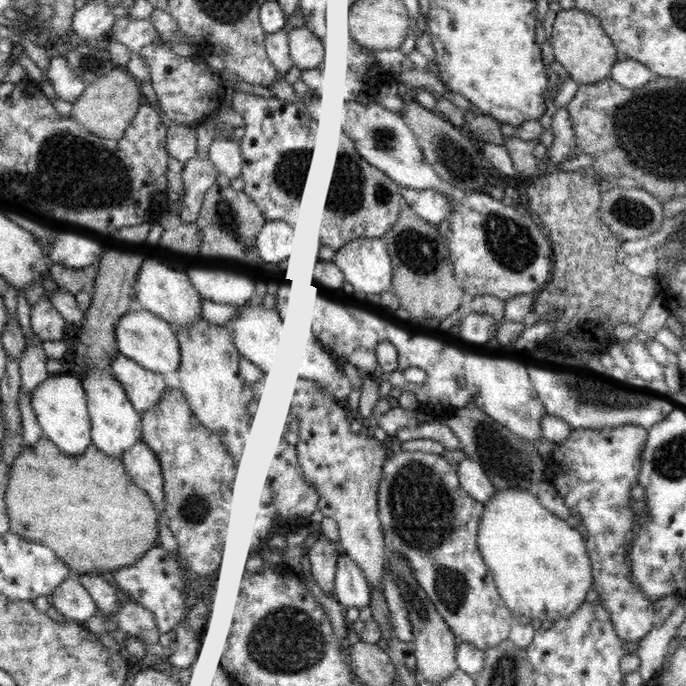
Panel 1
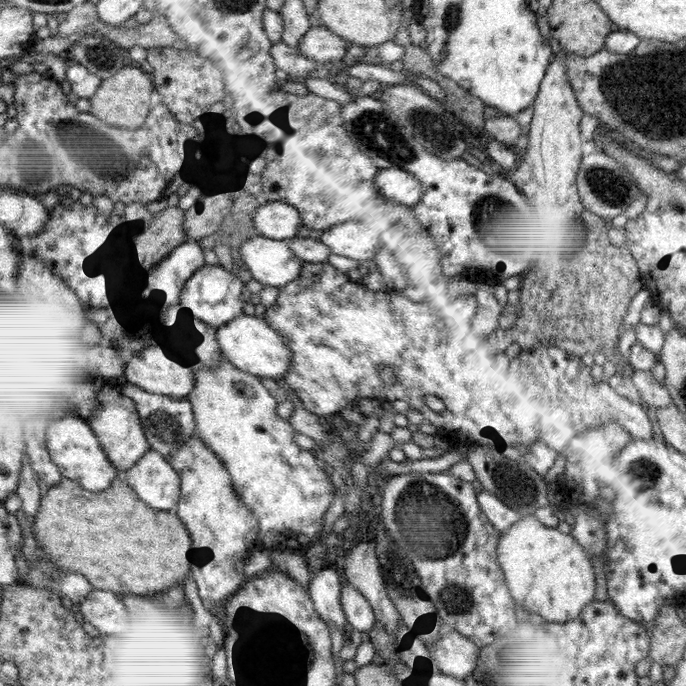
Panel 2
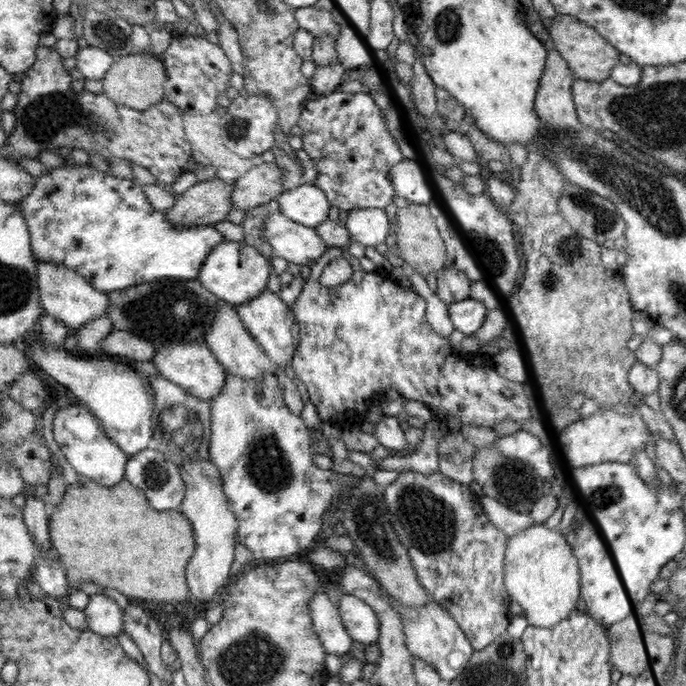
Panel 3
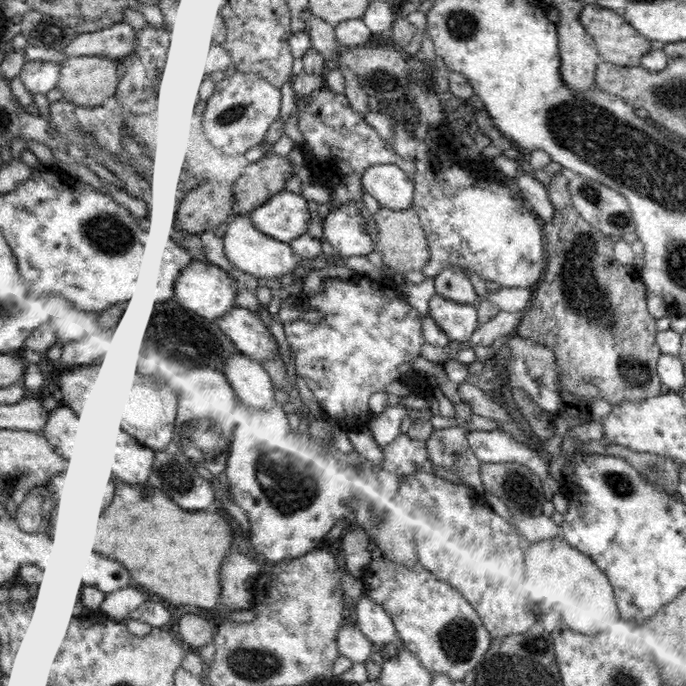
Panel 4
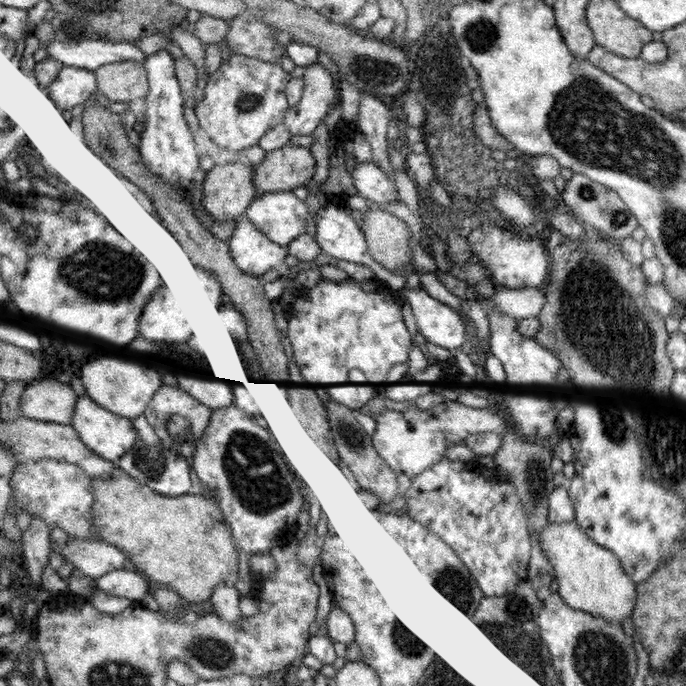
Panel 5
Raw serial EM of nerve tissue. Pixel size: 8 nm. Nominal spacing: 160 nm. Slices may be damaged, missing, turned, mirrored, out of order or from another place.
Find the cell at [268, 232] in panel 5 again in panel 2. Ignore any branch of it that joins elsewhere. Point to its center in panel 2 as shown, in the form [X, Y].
[276, 220]

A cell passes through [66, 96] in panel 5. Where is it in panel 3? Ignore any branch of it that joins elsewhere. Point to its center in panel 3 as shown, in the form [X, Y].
[93, 64]

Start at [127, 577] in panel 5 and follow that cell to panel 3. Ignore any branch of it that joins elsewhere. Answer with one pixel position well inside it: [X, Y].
[102, 616]

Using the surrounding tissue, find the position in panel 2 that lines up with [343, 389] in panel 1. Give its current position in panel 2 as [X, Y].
[340, 400]

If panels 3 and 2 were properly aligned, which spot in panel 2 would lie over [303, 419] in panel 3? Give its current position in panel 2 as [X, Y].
[297, 415]

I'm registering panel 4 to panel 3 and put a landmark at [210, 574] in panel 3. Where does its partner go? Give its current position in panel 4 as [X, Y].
[230, 572]

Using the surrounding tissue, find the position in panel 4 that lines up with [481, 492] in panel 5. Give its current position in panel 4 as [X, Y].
[475, 520]

